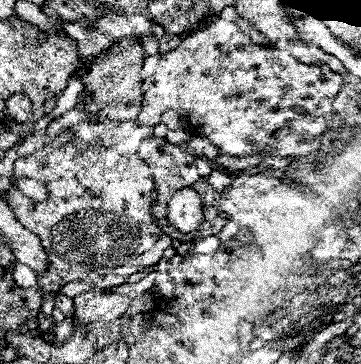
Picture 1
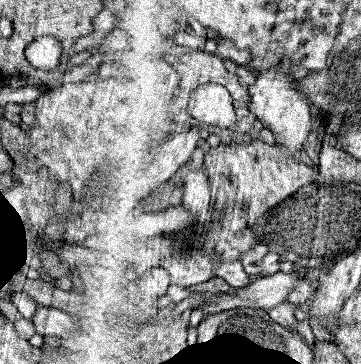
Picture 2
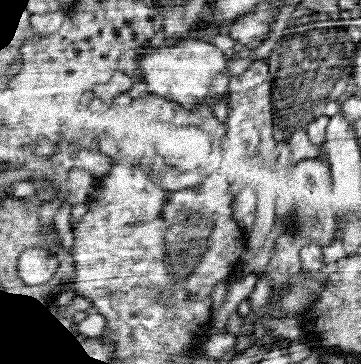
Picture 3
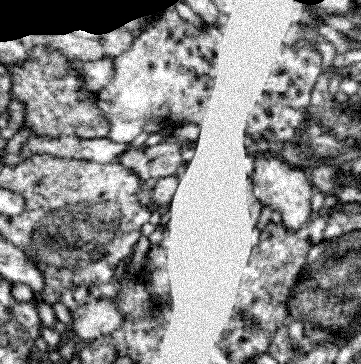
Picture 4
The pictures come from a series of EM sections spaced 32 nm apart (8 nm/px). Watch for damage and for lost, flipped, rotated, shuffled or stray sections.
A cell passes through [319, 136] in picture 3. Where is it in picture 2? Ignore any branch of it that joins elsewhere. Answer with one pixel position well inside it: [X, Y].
[271, 265]

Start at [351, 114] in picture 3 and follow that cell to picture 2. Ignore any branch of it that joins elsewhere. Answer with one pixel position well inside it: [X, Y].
[304, 291]

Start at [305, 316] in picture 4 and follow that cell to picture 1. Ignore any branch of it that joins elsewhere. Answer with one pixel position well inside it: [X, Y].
[301, 297]

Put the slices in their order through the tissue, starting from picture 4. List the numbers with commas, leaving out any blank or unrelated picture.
4, 1, 2, 3

